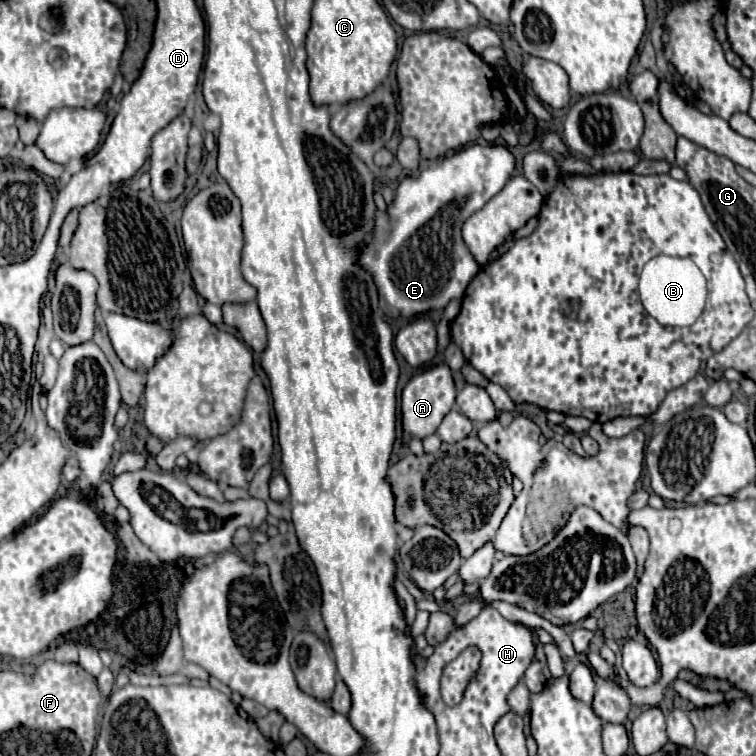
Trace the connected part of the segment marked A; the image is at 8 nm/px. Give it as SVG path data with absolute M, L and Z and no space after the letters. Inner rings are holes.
M436 364L436 366L428 368L428 370L416 374L414 378L410 378L410 382L402 390L404 434L416 430L418 438L426 438L432 432L436 432L438 424L444 420L444 416L454 406L454 398L456 398L456 388L454 388L454 380L452 380L450 368L446 364Z

